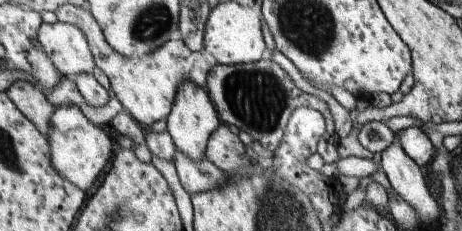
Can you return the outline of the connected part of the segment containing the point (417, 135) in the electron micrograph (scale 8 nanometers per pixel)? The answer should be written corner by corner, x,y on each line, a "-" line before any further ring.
410,127
396,133
400,139
402,149
418,166
424,167
430,164
437,150
430,142
426,133
418,127

